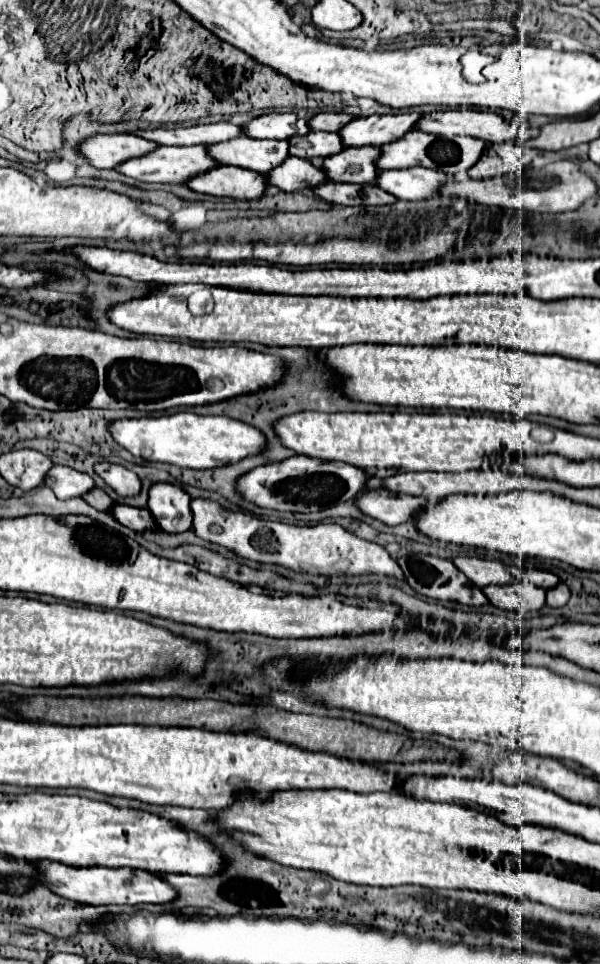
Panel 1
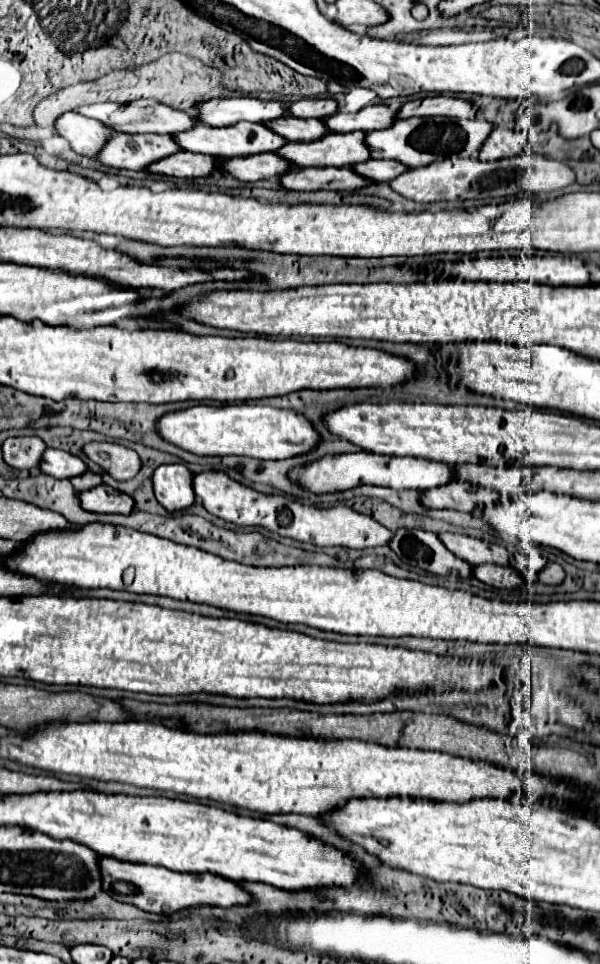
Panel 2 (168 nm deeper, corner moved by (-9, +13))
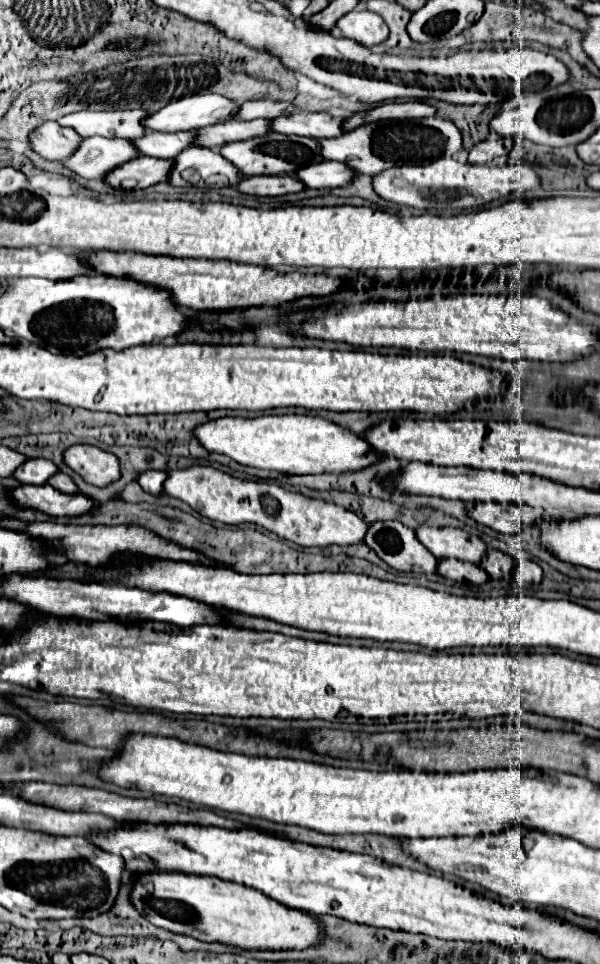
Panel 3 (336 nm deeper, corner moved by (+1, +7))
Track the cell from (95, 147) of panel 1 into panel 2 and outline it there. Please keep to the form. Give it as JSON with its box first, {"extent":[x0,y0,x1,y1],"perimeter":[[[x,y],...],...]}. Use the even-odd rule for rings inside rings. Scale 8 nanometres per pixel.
{"extent":[57,112,115,156],"perimeter":[[[67,112],[57,118],[57,132],[81,156],[95,156],[97,150],[101,150],[101,142],[105,142],[109,134],[115,134],[115,130],[109,130],[109,126],[101,126],[101,122],[85,118],[77,112]]]}

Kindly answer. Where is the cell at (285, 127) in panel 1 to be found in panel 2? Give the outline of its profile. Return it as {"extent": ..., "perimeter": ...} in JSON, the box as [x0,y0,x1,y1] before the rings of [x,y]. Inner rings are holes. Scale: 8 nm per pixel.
{"extent":[199,96,287,126],"perimeter":[[[249,96],[209,100],[199,106],[199,120],[209,126],[233,126],[237,122],[265,124],[283,116],[287,116],[283,102],[265,102]]]}

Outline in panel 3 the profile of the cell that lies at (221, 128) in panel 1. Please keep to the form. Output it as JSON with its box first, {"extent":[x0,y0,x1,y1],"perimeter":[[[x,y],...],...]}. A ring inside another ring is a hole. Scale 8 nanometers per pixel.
{"extent":[59,110,147,140],"perimeter":[[[113,110],[113,112],[75,112],[59,120],[61,126],[73,128],[81,138],[127,138],[135,140],[145,134],[141,120],[147,116],[143,110]]]}

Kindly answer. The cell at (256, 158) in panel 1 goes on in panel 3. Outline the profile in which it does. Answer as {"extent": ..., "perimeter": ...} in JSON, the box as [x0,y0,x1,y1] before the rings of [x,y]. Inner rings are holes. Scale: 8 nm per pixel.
{"extent":[131,132,195,160],"perimeter":[[[145,132],[139,140],[131,140],[131,142],[135,142],[135,148],[139,148],[143,156],[173,160],[183,148],[193,146],[193,138],[195,132],[173,132],[173,134]]]}

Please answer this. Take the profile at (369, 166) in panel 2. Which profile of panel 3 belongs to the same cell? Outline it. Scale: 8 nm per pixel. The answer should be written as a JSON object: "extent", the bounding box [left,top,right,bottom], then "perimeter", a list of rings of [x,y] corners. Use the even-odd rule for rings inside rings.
{"extent":[295,162,355,188],"perimeter":[[[319,162],[311,164],[307,168],[299,168],[295,172],[295,178],[305,184],[305,188],[337,188],[337,186],[347,186],[349,180],[355,176],[347,168],[347,164],[337,164],[337,162]]]}

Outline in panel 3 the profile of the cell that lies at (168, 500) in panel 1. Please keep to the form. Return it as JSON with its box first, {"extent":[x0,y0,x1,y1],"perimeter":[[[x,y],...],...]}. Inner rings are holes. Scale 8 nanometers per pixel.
{"extent":[137,470,165,496],"perimeter":[[[147,470],[147,472],[141,472],[137,482],[141,484],[141,488],[153,496],[161,494],[163,492],[163,482],[165,482],[165,472],[157,472],[157,470]]]}

